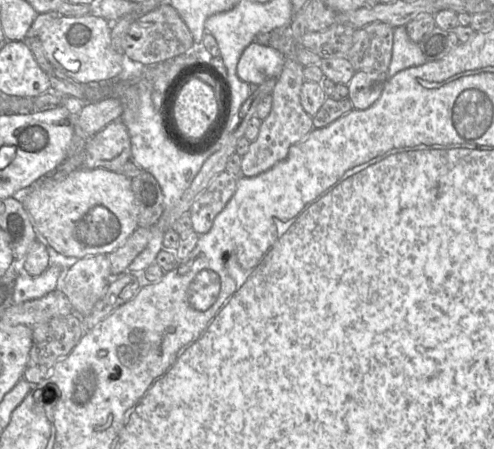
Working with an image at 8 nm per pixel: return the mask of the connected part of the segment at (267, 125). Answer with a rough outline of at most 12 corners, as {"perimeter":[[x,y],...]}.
{"perimeter":[[285,58],[271,111],[242,156],[241,176],[285,160],[314,129],[301,104],[304,66]]}

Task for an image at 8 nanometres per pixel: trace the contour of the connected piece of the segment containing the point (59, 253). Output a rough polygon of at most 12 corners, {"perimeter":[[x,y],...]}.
{"perimeter":[[40,178],[20,197],[52,263],[109,255],[139,227],[130,178]]}

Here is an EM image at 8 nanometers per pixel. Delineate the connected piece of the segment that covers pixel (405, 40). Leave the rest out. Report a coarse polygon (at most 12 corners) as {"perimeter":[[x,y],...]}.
{"perimeter":[[405,26],[394,28],[387,76],[426,59]]}

